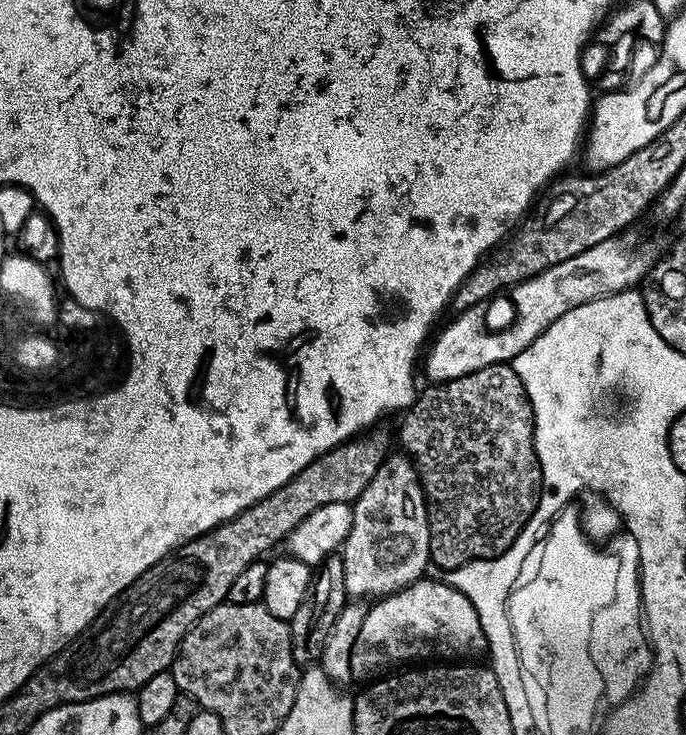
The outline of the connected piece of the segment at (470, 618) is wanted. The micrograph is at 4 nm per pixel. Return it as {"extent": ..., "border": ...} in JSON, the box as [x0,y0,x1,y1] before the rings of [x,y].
{"extent":[350,579,488,682],"border":[[[443,579],[415,580],[410,586],[398,590],[394,594],[377,599],[371,609],[365,611],[362,630],[358,630],[358,642],[354,642],[354,650],[350,654],[350,670],[352,680],[371,682],[401,666],[412,666],[420,662],[472,662],[488,650],[488,639],[482,630],[482,622],[478,618],[478,610],[456,588],[445,584]]]}

